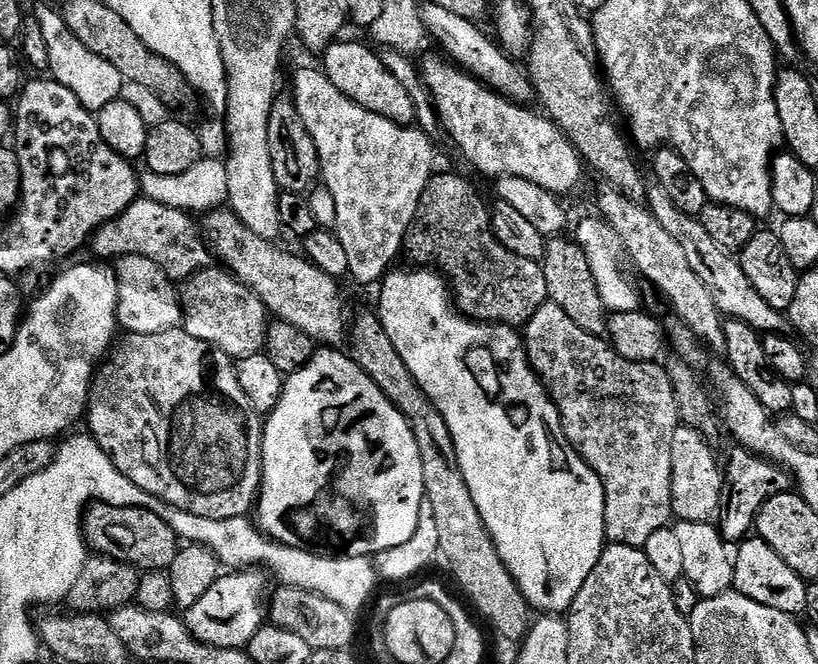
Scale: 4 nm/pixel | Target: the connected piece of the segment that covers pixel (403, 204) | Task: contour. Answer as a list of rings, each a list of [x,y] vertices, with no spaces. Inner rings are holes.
[[[319,67],[298,69],[292,80],[290,96],[296,102],[298,114],[302,114],[306,122],[306,130],[310,130],[310,138],[314,138],[323,187],[334,194],[334,202],[338,206],[334,231],[346,249],[348,276],[360,284],[379,285],[397,263],[396,255],[401,255],[408,228],[414,222],[414,214],[422,198],[422,190],[426,190],[428,181],[434,175],[433,137],[419,127],[395,124],[358,106],[358,102],[346,98],[346,94],[342,94],[342,90],[338,90],[338,86],[334,86],[334,82],[330,82]]]

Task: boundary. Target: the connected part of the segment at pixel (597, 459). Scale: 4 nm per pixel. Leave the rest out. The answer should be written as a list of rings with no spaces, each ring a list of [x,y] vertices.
[[[554,303],[543,304],[538,310],[538,314],[534,314],[534,318],[530,318],[530,322],[524,325],[522,329],[522,339],[524,348],[528,351],[528,361],[531,362],[533,370],[540,377],[540,382],[545,390],[548,391],[548,397],[556,403],[556,409],[560,415],[560,421],[564,427],[566,438],[574,446],[574,450],[584,461],[591,466],[594,474],[598,474],[598,478],[604,487],[604,535],[611,543],[621,544],[622,546],[630,546],[631,548],[643,549],[646,542],[650,542],[650,537],[657,530],[669,527],[673,523],[672,515],[672,463],[670,462],[670,442],[674,442],[674,430],[681,425],[678,406],[675,404],[674,387],[672,387],[670,378],[667,376],[667,370],[663,363],[657,362],[647,364],[646,362],[630,362],[626,358],[622,358],[622,354],[618,354],[612,349],[612,345],[608,343],[604,336],[595,336],[586,330],[582,330],[582,326],[570,318],[570,314],[566,314],[566,310],[562,310],[562,306]]]

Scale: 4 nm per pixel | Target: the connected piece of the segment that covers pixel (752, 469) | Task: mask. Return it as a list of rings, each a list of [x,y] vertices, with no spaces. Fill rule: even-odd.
[[[736,446],[733,449],[722,470],[722,497],[719,499],[719,510],[716,515],[716,525],[729,544],[739,543],[751,533],[755,527],[756,516],[768,498],[789,491],[792,486],[791,475],[780,465],[756,456],[742,447]]]

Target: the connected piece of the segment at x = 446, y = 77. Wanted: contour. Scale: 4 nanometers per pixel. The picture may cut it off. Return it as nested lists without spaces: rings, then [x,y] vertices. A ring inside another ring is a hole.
[[[437,55],[419,61],[418,67],[440,115],[443,131],[448,131],[449,138],[456,143],[470,167],[491,178],[526,178],[526,182],[534,182],[534,186],[542,186],[542,190],[550,190],[561,198],[579,186],[586,165],[556,123],[547,115],[531,112],[531,107],[492,91],[443,55]]]

